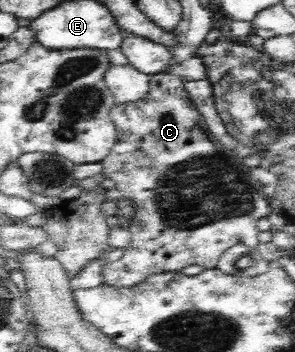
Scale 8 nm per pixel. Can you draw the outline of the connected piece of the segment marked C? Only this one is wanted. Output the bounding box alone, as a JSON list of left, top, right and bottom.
[101,69,273,288]

